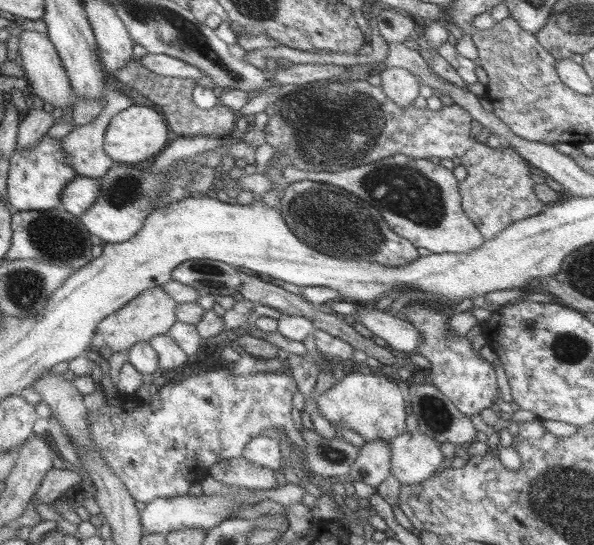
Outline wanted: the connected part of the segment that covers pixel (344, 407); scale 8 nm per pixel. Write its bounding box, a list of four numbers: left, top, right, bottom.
[316,372,406,441]

